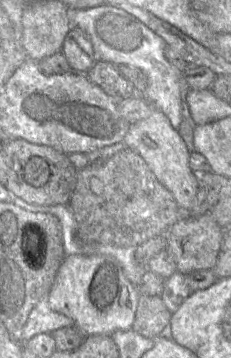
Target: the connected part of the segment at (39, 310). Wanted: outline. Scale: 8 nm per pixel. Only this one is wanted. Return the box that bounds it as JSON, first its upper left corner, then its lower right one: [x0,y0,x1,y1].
[22,294,75,341]

